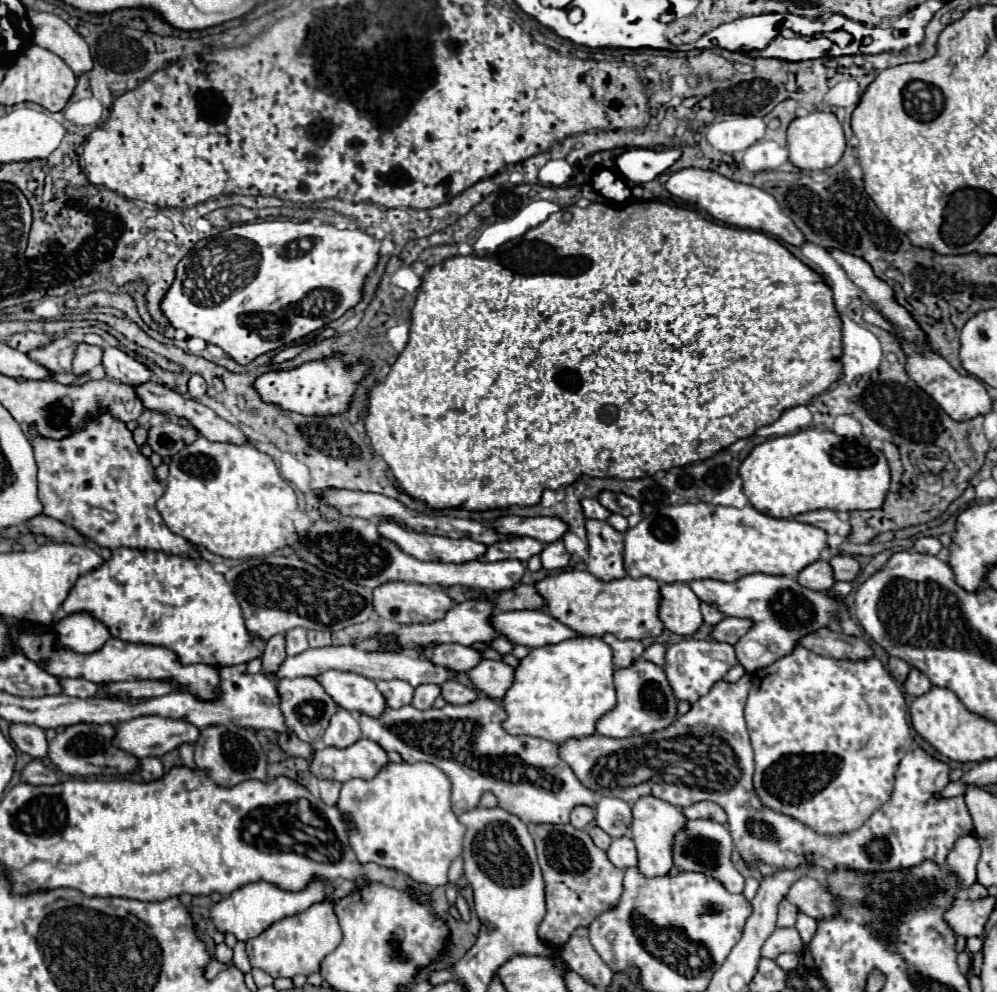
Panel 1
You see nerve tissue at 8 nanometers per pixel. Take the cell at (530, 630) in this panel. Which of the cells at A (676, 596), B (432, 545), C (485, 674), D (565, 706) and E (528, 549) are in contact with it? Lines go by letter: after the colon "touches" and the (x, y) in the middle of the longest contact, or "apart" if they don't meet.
A: apart
B: apart
C: apart
D: touches (556, 642)
E: apart

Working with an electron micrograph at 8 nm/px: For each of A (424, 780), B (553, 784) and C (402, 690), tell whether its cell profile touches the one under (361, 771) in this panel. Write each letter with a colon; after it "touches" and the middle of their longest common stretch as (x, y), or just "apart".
A: touches (365, 778)
B: touches (376, 743)
C: apart

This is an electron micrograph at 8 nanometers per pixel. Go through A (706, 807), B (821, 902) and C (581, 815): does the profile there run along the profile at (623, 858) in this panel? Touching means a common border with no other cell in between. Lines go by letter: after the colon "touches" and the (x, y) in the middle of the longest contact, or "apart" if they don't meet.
A: apart
B: apart
C: apart

